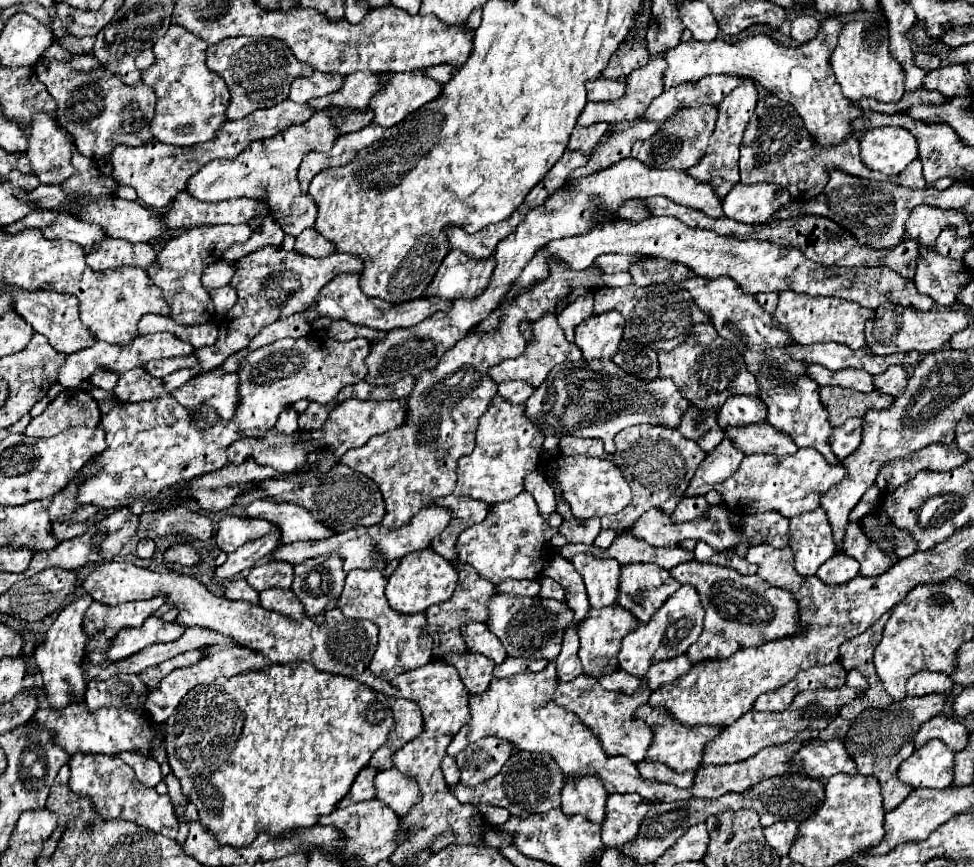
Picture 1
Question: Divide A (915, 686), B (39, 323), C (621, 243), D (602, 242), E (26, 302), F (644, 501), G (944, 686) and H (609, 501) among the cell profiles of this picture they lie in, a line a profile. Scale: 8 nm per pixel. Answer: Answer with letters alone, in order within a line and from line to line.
A G
B E
C D
F
H

